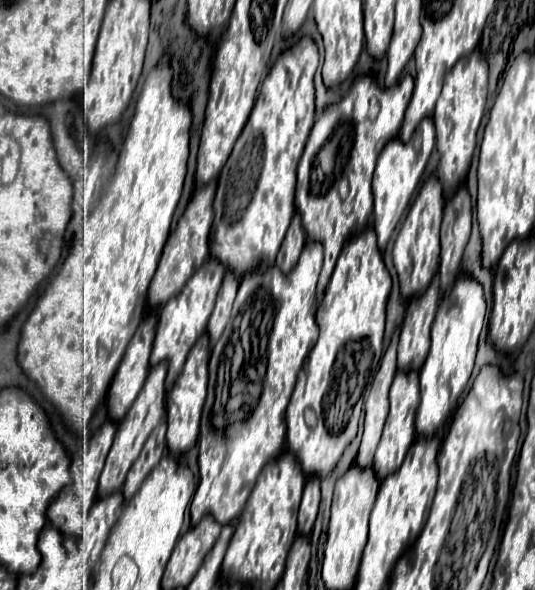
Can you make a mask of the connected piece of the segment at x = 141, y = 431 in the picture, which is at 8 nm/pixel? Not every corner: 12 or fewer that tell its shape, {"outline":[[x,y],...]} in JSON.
{"outline":[[167,361],[149,369],[119,423],[99,477],[99,497],[125,483],[165,415]]}

